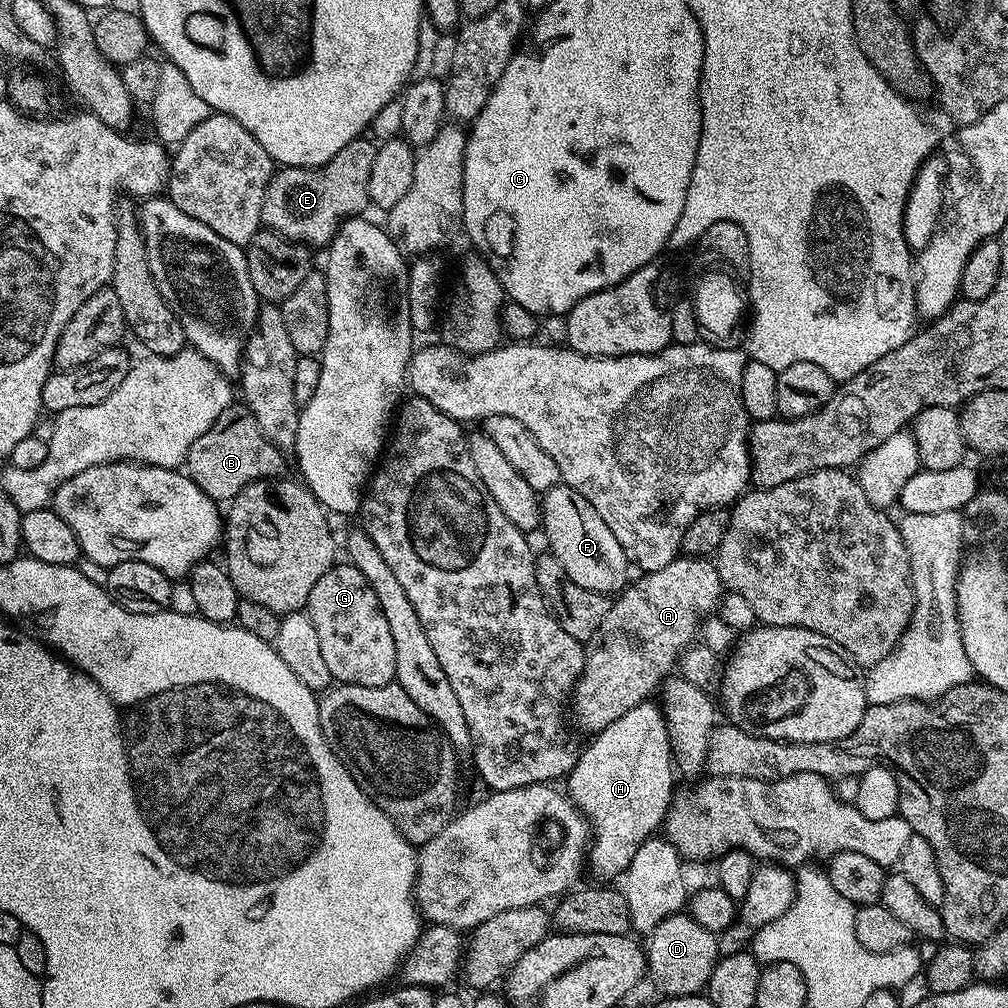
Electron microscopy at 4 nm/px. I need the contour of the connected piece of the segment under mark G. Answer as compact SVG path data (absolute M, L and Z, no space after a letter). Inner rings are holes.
M347 562L334 564L310 590L305 611L317 631L318 646L333 681L371 688L395 681L394 638L378 606L377 595L360 570Z

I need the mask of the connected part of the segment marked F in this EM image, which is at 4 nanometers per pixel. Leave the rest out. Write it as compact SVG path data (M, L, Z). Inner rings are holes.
M563 482L548 489L542 496L542 533L548 539L547 551L558 562L562 562L562 570L578 586L586 590L616 594L629 583L628 568L630 561L622 550L618 538L614 538L614 530L602 522L602 514L582 498L580 492Z

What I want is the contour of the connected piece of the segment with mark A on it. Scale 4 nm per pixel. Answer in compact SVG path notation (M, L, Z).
M678 558L674 562L670 562L670 566L662 566L662 570L645 572L637 575L637 577L637 580L635 577L635 579L609 603L608 609L606 610L606 618L602 618L602 626L598 626L598 630L586 642L584 650L584 672L580 675L580 681L576 683L576 687L570 697L570 708L576 711L577 722L588 731L588 734L601 732L606 726L610 726L610 722L614 722L614 718L622 718L622 714L626 714L626 710L634 710L634 706L645 703L645 701L651 697L648 695L650 695L652 691L655 693L657 689L661 687L664 683L664 679L677 667L680 655L684 653L684 649L689 647L689 645L697 639L698 629L704 617L717 611L722 595L720 575L718 574L715 563L708 558Z

